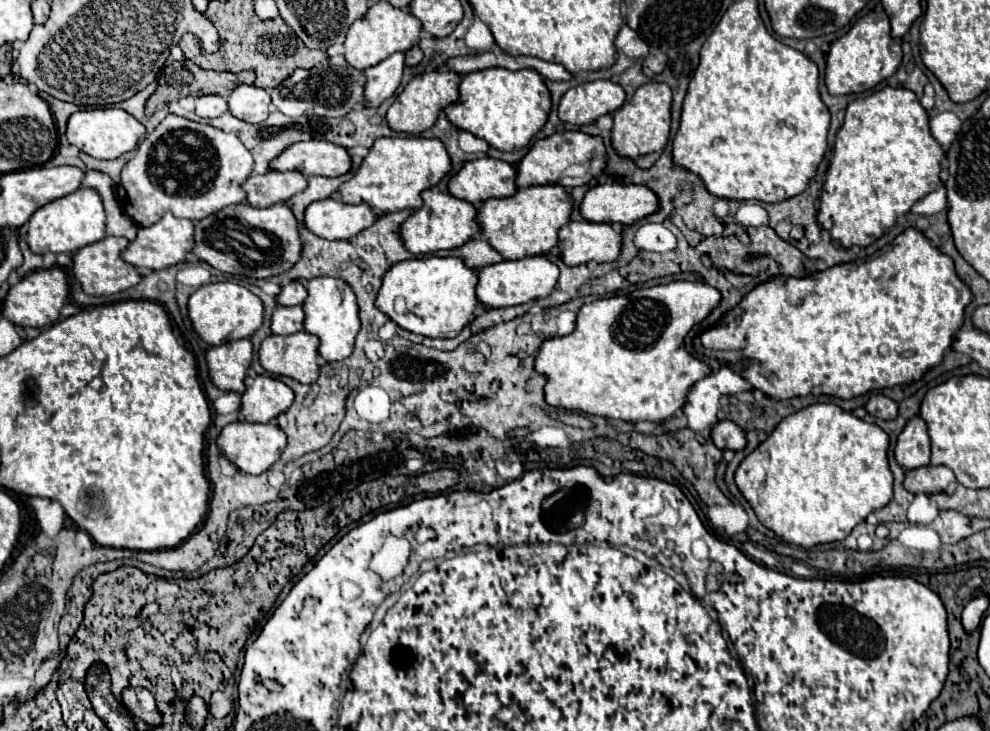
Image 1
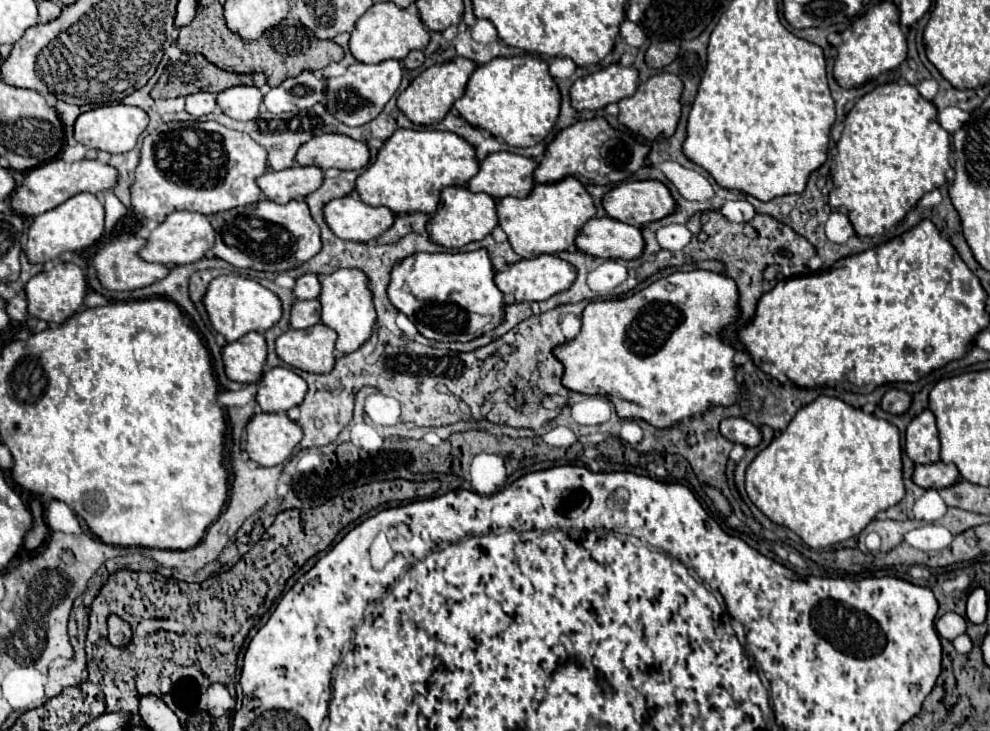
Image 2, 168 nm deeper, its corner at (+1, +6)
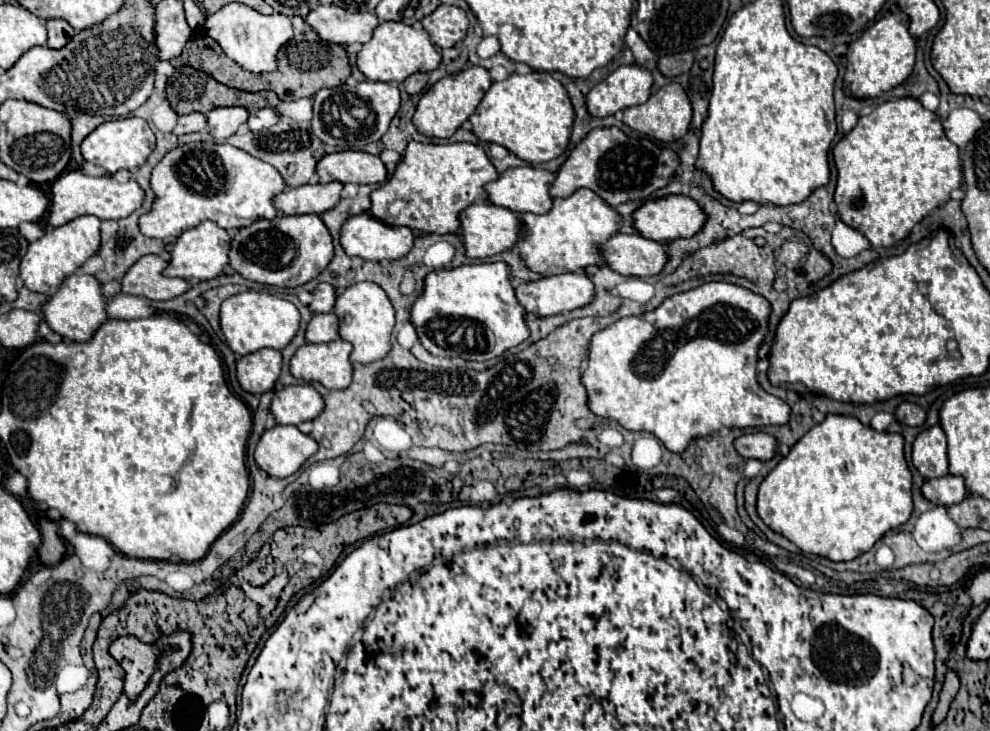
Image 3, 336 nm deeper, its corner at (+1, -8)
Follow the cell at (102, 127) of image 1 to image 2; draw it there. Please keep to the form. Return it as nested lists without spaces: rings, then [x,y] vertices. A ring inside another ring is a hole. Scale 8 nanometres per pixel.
[[[104,105],[98,109],[92,109],[88,113],[82,113],[74,125],[74,137],[88,149],[100,149],[108,153],[126,153],[136,147],[138,137],[144,133],[148,127],[148,115],[140,107],[130,107],[130,105]]]

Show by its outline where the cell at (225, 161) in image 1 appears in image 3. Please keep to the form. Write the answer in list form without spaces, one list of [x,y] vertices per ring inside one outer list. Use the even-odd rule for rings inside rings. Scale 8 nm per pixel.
[[[202,141],[186,143],[186,145],[180,145],[180,147],[166,151],[164,157],[152,169],[150,187],[154,191],[154,203],[152,203],[150,213],[146,213],[138,219],[138,225],[140,225],[140,231],[144,235],[154,237],[154,239],[162,239],[168,245],[182,231],[192,229],[202,221],[214,221],[214,223],[218,223],[218,227],[230,231],[230,229],[248,227],[250,223],[254,223],[258,219],[274,219],[278,215],[278,211],[272,205],[272,197],[286,189],[280,173],[272,165],[252,157],[250,153],[246,153],[234,145],[202,143]]]

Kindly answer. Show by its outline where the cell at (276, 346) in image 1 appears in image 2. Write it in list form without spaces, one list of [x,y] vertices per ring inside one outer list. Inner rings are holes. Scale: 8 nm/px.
[[[318,323],[308,329],[290,329],[282,337],[276,339],[278,357],[308,373],[330,373],[334,369],[334,343],[336,331]]]

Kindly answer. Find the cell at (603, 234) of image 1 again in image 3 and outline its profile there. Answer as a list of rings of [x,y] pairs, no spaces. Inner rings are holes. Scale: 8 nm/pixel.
[[[638,233],[612,235],[602,245],[602,257],[612,271],[626,277],[658,275],[666,263],[664,245],[644,239]]]

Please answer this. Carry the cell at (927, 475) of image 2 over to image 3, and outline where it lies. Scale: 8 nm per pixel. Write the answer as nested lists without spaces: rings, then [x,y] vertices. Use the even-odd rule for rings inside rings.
[[[946,475],[940,479],[928,479],[922,485],[922,495],[936,505],[950,507],[954,503],[960,503],[966,497],[964,479],[956,475]]]

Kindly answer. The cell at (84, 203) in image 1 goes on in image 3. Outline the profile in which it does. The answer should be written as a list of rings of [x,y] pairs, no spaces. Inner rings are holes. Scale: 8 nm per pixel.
[[[82,215],[66,225],[54,229],[50,227],[38,241],[28,245],[28,251],[20,263],[22,283],[30,291],[50,295],[70,273],[74,273],[98,249],[100,249],[100,219],[94,215]]]

